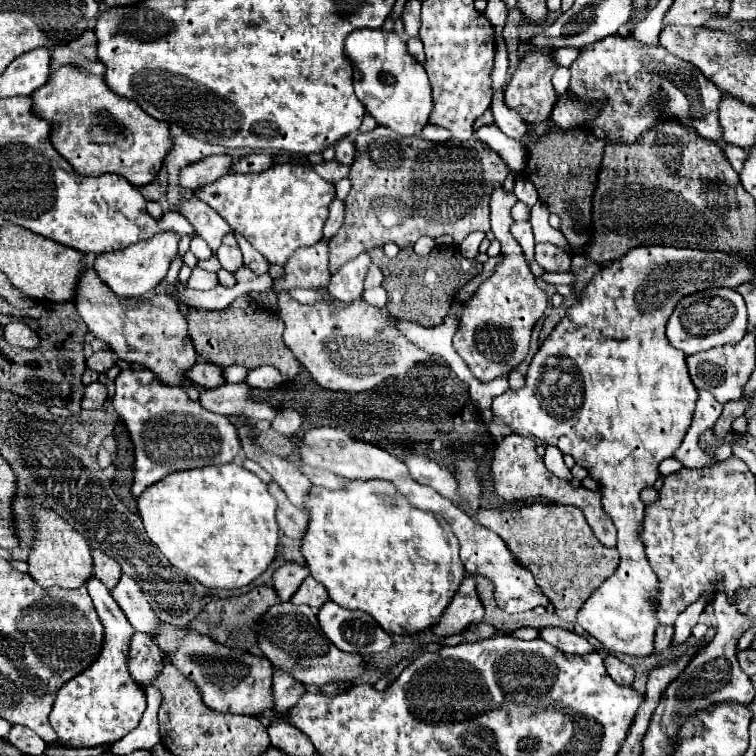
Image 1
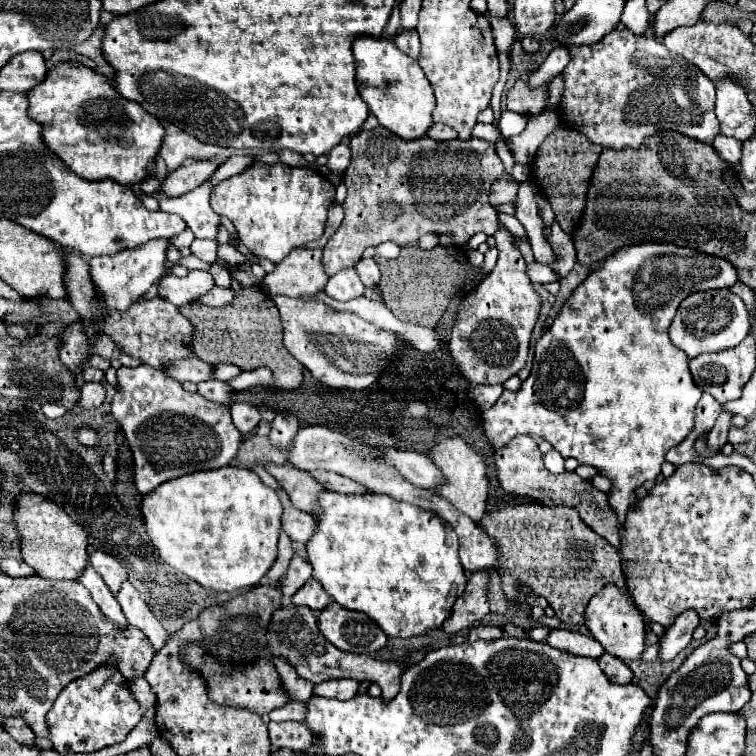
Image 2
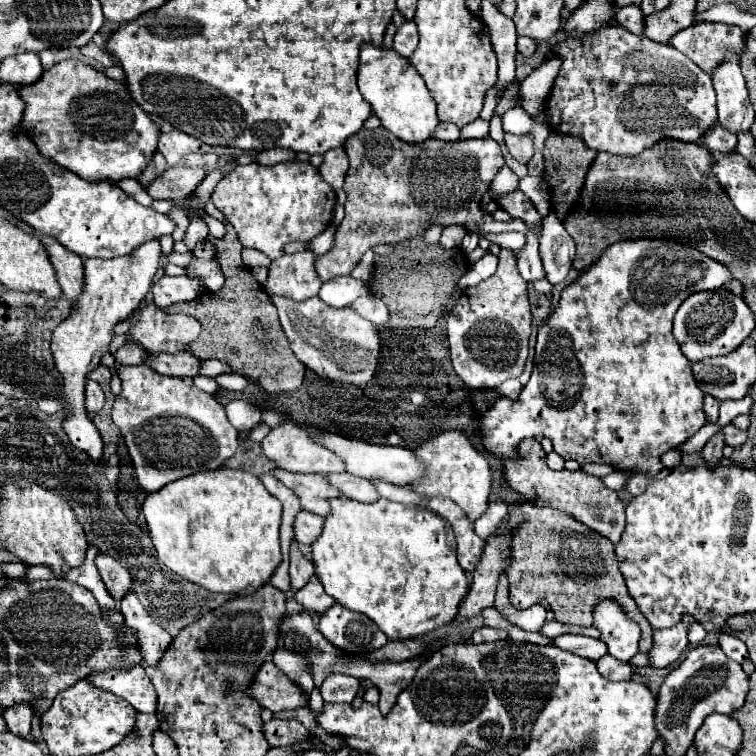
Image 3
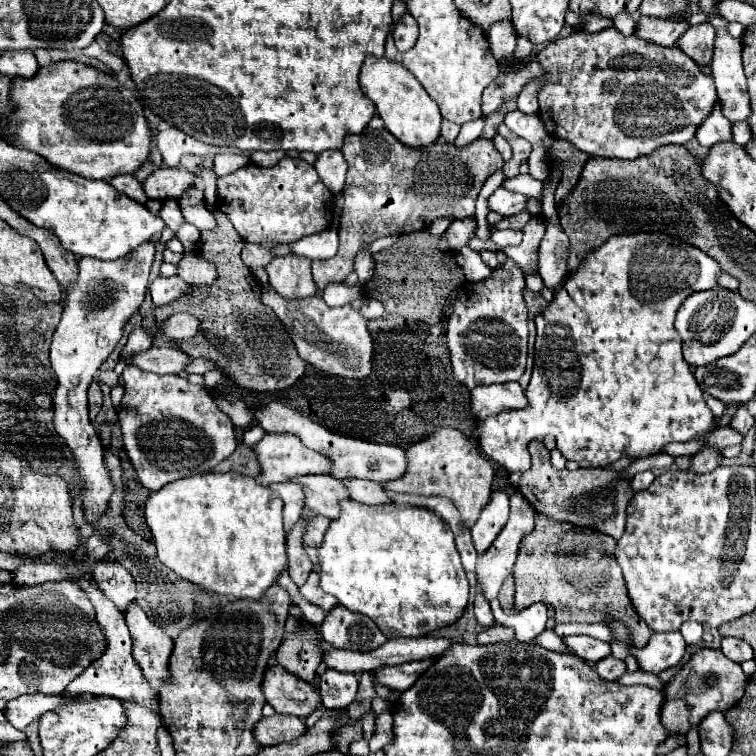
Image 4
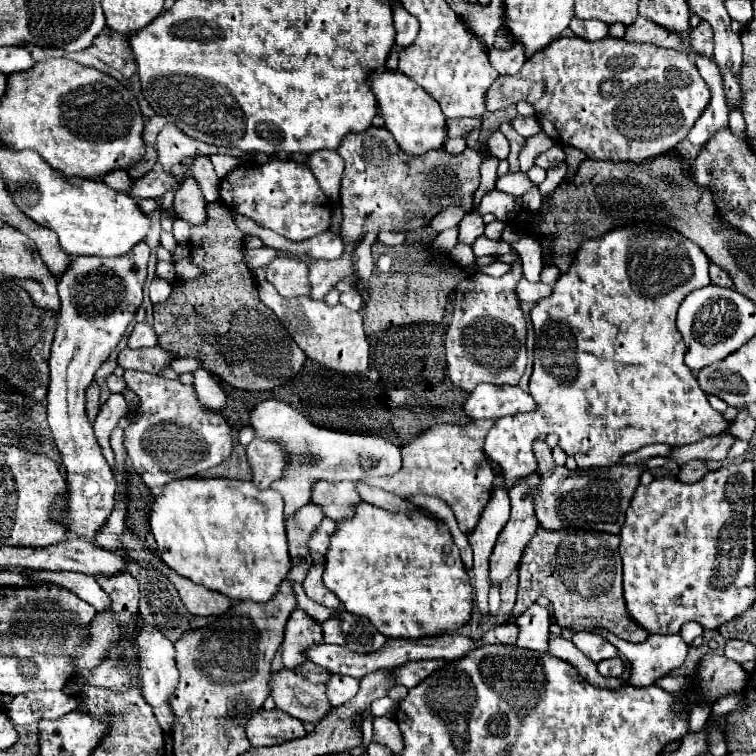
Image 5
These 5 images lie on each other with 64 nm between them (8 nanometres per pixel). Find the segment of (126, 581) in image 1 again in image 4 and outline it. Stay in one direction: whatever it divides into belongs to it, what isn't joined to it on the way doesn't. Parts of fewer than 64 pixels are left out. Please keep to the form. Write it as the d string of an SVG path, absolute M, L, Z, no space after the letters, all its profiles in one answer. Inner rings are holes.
M130 604L130 608L126 610L126 624L134 642L132 656L142 668L148 684L156 690L162 684L170 682L168 660L174 648L172 638L166 636L138 604Z

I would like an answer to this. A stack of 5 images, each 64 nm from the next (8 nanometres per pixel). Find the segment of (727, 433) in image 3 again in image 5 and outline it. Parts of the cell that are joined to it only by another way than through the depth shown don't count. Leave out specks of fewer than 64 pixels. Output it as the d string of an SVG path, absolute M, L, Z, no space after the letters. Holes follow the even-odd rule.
M730 434L710 436L696 444L680 446L670 454L666 454L666 458L676 464L686 464L690 460L726 460L726 454L732 444L734 444L734 438Z

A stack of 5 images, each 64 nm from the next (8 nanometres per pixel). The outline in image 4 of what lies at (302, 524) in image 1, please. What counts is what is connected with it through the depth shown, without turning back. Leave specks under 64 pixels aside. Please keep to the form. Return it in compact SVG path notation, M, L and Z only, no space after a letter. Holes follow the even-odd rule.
M314 516L312 520L308 520L304 546L318 548L320 540L324 540L324 532L328 530L328 524L330 524L330 518L324 518L324 516Z

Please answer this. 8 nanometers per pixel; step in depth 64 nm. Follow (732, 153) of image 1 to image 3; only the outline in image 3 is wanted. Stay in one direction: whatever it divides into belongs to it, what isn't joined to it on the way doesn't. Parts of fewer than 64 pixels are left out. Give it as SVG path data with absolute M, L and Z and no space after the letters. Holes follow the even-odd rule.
M714 124L712 128L708 128L708 132L704 132L702 136L702 144L712 152L712 154L728 154L736 150L736 134L728 132L722 124Z

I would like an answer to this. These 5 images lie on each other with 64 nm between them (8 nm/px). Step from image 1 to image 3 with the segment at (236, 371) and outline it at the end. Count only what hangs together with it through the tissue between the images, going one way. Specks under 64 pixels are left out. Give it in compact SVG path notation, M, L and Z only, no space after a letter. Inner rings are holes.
M202 360L200 362L200 374L214 378L216 374L226 374L230 368L226 364L220 364L220 360Z

